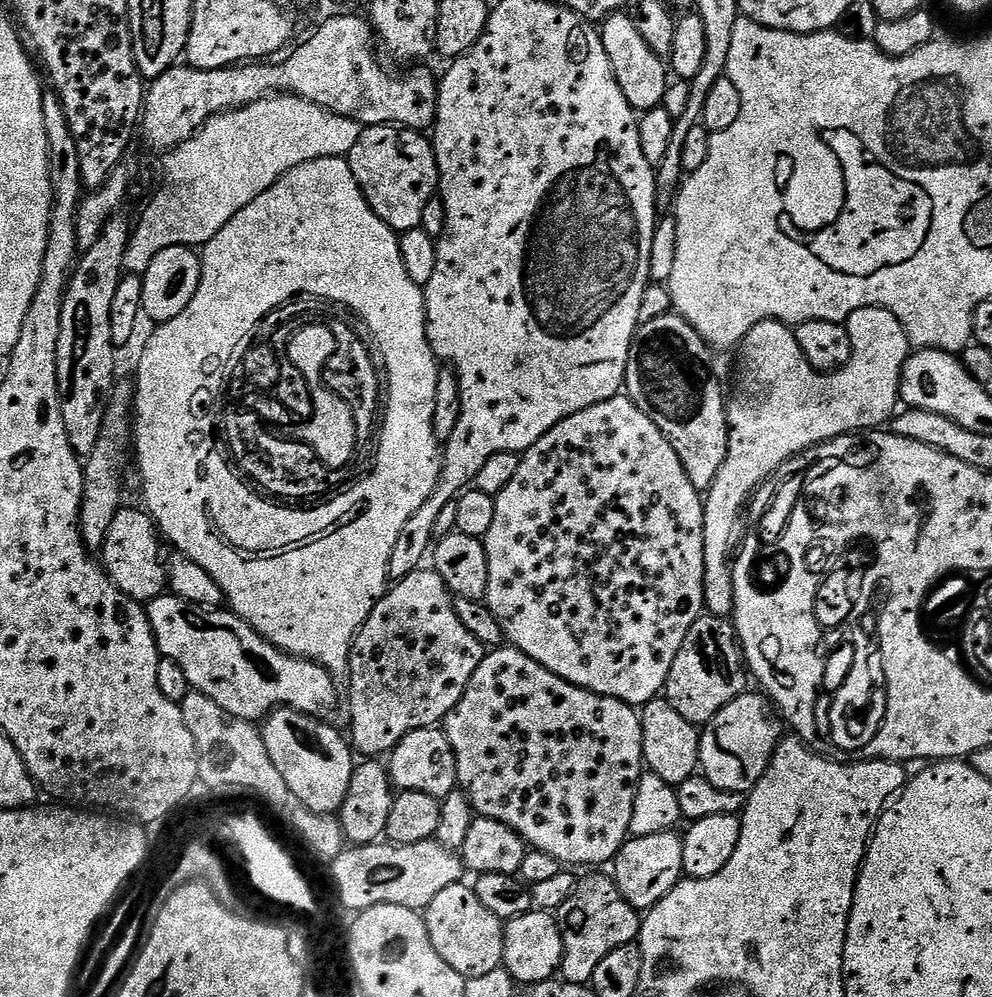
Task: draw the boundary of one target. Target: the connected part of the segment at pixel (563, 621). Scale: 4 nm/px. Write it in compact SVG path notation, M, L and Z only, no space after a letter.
M621 394L606 402L598 402L554 426L534 446L520 456L518 474L506 490L498 493L494 506L494 523L482 538L490 566L488 579L488 609L498 618L504 639L519 652L525 652L534 662L550 670L558 678L579 688L609 696L633 706L643 706L663 693L670 666L690 634L690 626L699 616L705 615L704 607L704 502L702 493L686 478L674 446L654 426L650 417L638 405Z

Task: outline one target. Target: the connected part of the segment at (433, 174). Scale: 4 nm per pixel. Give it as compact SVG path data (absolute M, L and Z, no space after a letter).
M373 124L361 131L354 150L346 157L366 202L397 234L420 227L422 214L426 214L426 206L440 187L436 150L433 141L424 136L411 128Z

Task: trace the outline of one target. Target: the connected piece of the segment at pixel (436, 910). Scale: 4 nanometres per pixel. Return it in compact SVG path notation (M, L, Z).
M461 882L446 886L434 897L428 908L423 909L424 925L430 934L430 942L438 954L458 974L465 978L490 974L490 970L501 967L504 962L504 926L493 911L482 906L475 887Z

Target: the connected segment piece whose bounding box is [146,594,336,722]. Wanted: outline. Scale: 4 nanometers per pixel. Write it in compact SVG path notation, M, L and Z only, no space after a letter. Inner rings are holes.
M165 594L147 601L146 611L161 657L178 662L186 674L189 689L210 698L235 719L260 722L268 713L282 707L293 708L306 716L324 718L336 704L336 684L332 681L333 673L329 669L313 660L303 660L300 656L292 656L289 652L275 648L231 610L200 608L177 596Z

